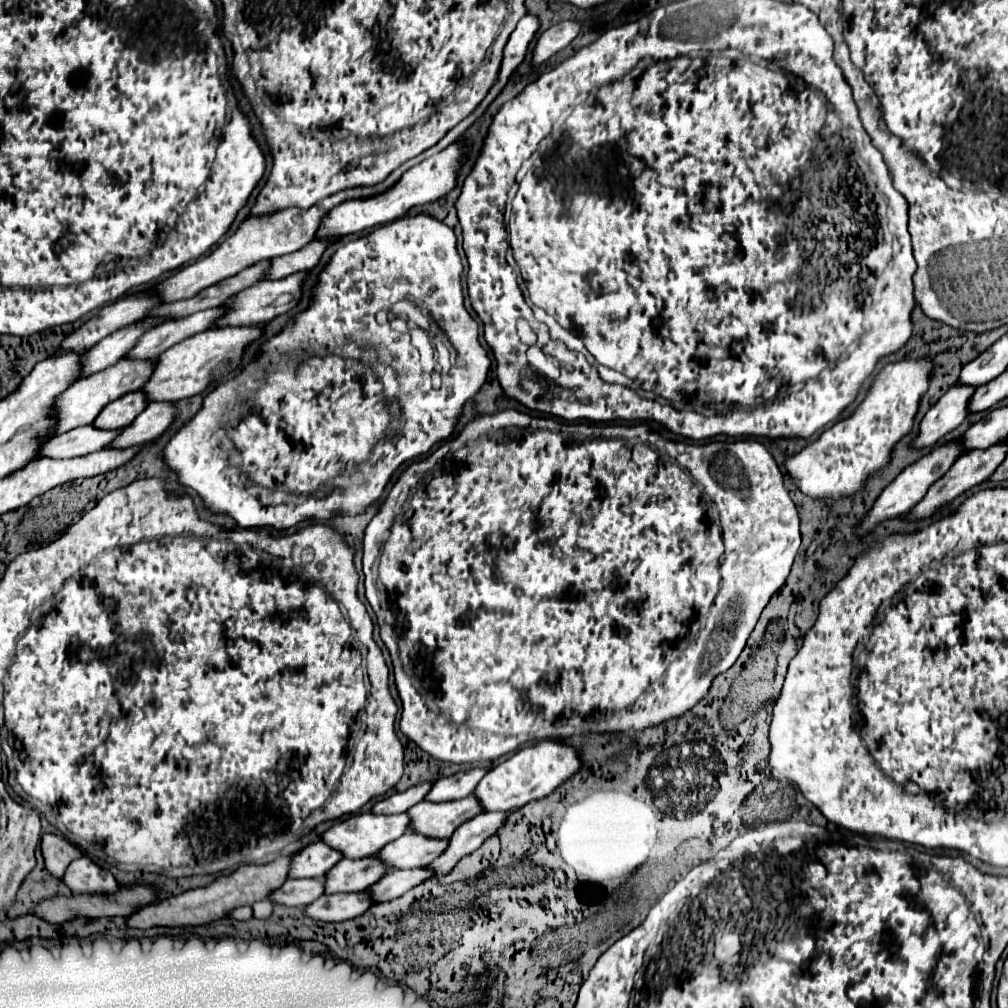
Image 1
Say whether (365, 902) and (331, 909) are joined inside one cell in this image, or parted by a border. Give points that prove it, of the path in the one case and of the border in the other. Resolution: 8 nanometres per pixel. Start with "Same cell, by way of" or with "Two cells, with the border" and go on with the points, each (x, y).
Same cell, by way of (348, 912)

